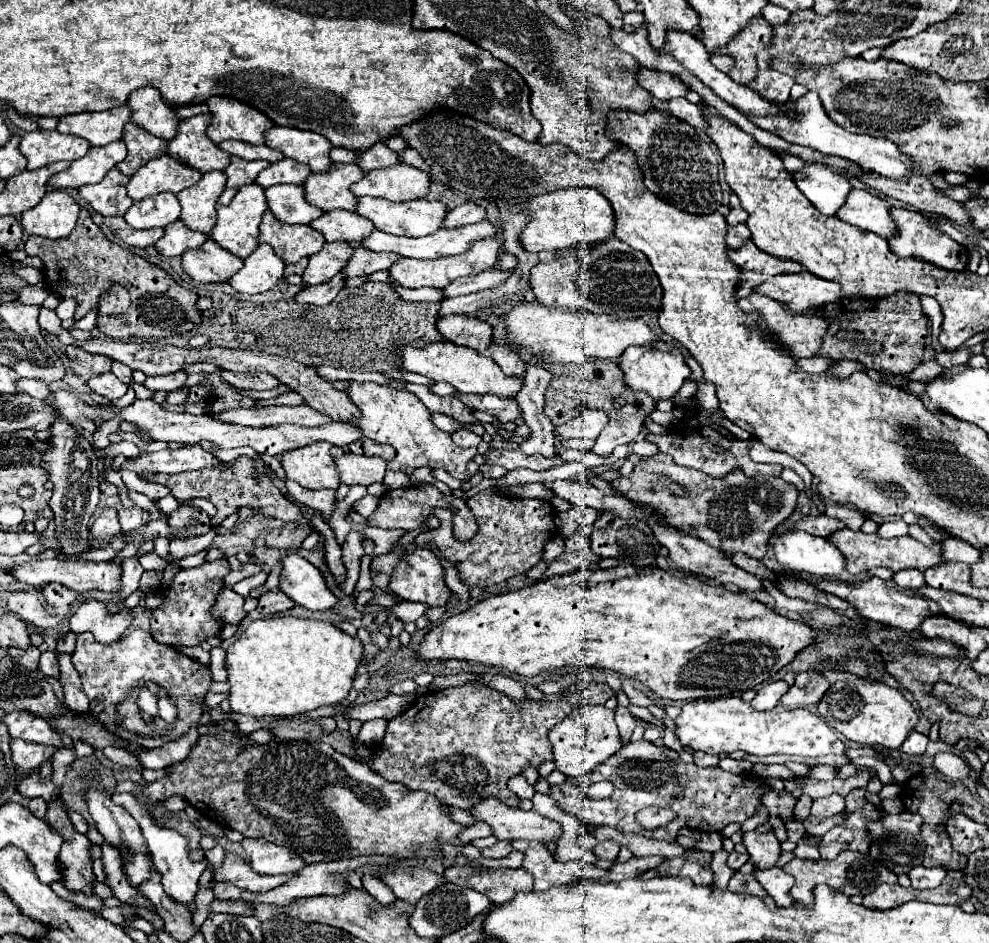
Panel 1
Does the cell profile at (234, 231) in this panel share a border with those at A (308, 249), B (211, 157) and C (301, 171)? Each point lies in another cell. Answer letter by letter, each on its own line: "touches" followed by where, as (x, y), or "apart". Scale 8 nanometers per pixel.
A: touches (258, 226)
B: apart
C: touches (259, 185)

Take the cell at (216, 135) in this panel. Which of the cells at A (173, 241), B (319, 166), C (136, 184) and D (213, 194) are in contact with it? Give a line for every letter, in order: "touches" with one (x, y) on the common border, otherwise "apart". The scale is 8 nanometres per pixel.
A: apart
B: touches (265, 132)
C: apart
D: apart

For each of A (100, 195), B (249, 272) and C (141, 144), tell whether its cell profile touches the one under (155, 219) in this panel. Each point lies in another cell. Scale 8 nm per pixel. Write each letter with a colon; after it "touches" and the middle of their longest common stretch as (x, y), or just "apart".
A: touches (128, 208)
B: apart
C: apart

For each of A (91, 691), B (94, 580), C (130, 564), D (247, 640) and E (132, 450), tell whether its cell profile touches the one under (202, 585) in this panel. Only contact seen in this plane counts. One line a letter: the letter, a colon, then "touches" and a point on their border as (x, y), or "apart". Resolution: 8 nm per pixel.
A: touches (161, 642)
B: apart
C: apart
D: apart
E: apart

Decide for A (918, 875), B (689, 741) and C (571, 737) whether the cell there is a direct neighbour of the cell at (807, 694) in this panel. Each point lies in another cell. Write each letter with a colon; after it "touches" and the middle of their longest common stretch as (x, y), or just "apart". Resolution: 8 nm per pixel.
A: apart
B: touches (797, 708)
C: apart

